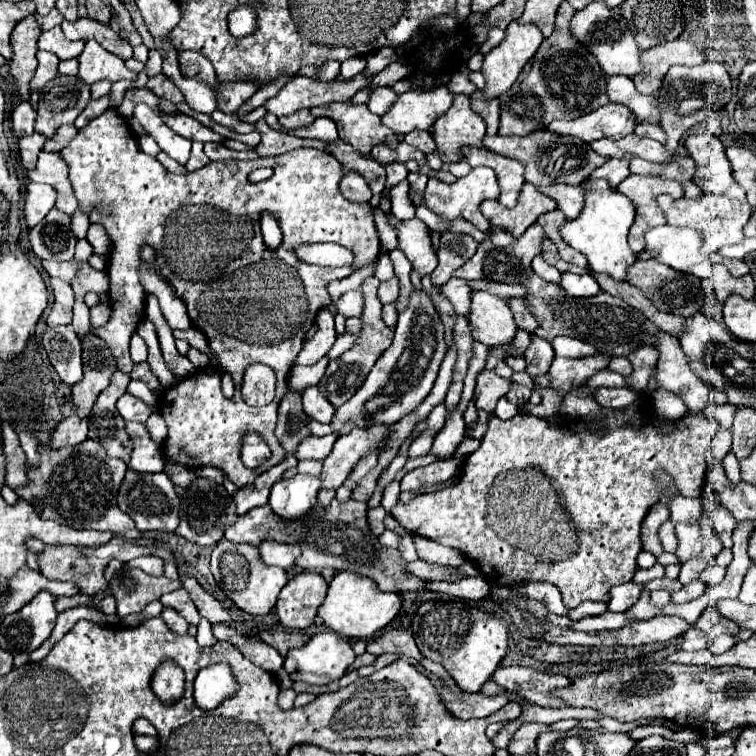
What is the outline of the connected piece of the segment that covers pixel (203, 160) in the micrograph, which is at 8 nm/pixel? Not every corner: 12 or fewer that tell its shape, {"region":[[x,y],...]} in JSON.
{"region":[[201,142],[193,144],[187,170],[203,168],[209,158]]}

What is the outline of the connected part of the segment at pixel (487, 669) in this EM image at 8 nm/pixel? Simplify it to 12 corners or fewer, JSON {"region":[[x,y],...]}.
{"region":[[451,598],[425,602],[411,630],[463,692],[507,652],[499,618]]}

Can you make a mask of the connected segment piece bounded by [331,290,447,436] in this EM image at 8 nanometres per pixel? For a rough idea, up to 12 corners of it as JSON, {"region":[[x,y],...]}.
{"region":[[423,290],[333,432],[395,424],[431,392],[443,324]]}

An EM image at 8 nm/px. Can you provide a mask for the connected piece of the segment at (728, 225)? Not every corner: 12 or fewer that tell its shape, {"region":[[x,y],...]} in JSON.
{"region":[[741,186],[699,198],[657,198],[667,224],[719,250],[743,240],[751,216]]}

